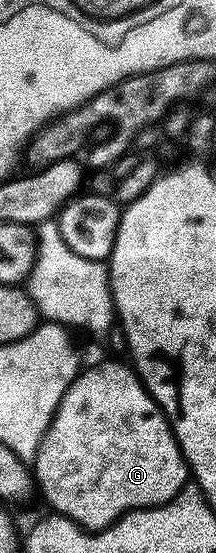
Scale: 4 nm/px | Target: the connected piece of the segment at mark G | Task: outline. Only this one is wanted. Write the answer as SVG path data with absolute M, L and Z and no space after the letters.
M101 362L98 366L91 367L90 370L85 368L78 373L75 381L67 388L57 409L57 415L53 417L48 432L45 433L45 437L41 439L41 445L37 448L37 457L31 463L31 473L35 479L36 489L41 489L46 504L53 509L50 511L62 518L70 518L72 522L76 522L78 526L90 532L105 530L122 514L128 514L131 510L144 510L151 506L165 505L185 487L191 478L189 466L185 462L185 457L181 455L181 449L173 434L173 428L169 425L169 419L161 410L160 404L145 389L145 385L137 376L136 369L126 366L121 362Z

